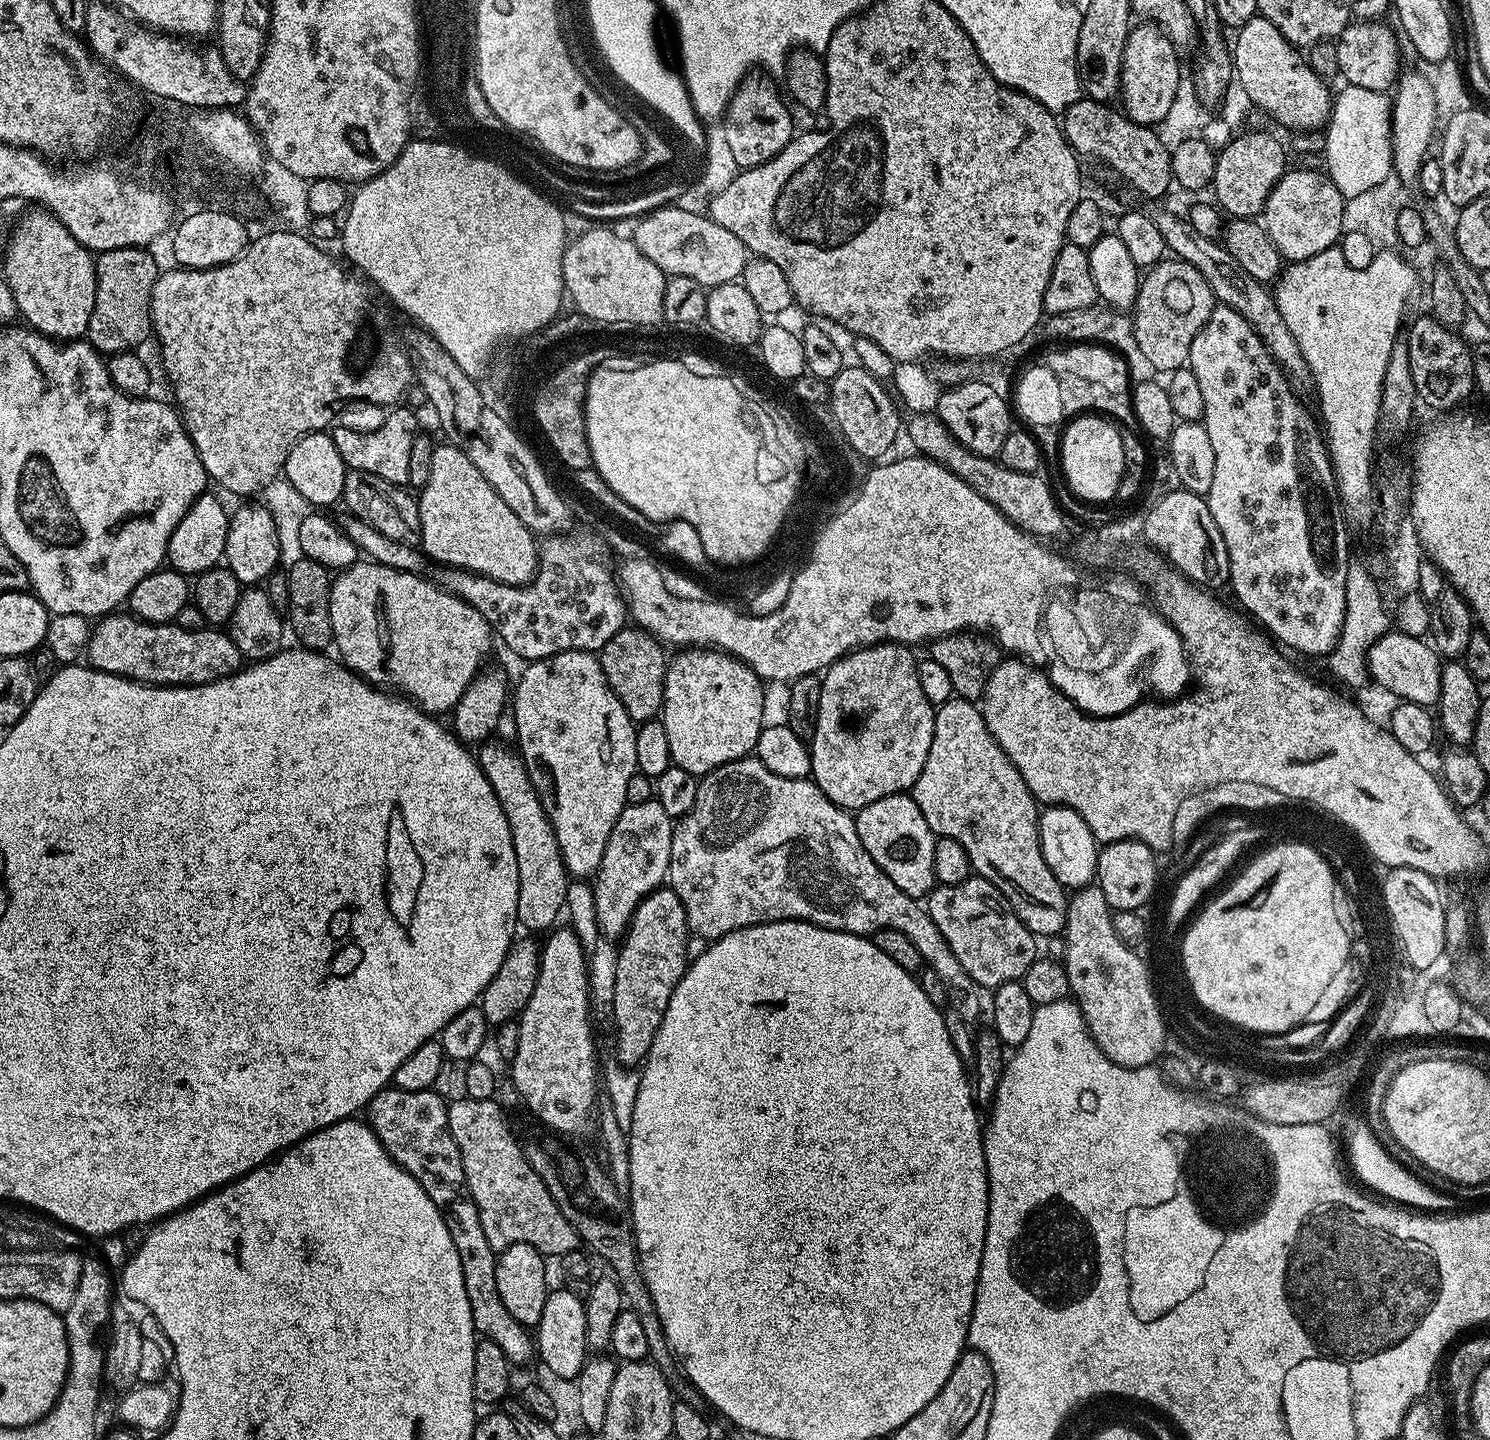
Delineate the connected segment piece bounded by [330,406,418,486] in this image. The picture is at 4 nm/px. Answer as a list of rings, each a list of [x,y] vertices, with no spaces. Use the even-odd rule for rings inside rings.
[[[396,406],[377,428],[369,432],[359,432],[356,428],[331,429],[330,435],[334,446],[338,446],[338,454],[342,454],[342,462],[351,470],[362,470],[366,474],[378,474],[378,478],[386,478],[386,482],[401,486],[408,484],[410,474],[410,446],[414,446],[414,438],[418,435],[416,416],[408,408]]]

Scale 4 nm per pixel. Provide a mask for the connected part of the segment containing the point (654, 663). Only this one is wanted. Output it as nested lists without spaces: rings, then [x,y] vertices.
[[[635,626],[620,628],[618,634],[614,634],[614,638],[610,638],[610,642],[600,648],[598,659],[606,674],[606,682],[634,722],[655,720],[661,715],[664,706],[664,679],[668,669],[664,651],[666,648],[661,641],[643,628]]]

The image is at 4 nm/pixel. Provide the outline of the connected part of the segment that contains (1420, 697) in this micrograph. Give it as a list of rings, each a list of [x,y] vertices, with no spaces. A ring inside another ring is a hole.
[[[1390,630],[1374,646],[1370,646],[1368,651],[1368,674],[1371,683],[1377,684],[1380,688],[1385,688],[1388,692],[1393,692],[1397,701],[1409,700],[1415,704],[1432,706],[1439,701],[1442,690],[1442,657],[1436,652],[1432,644],[1427,639],[1411,637],[1399,630]]]

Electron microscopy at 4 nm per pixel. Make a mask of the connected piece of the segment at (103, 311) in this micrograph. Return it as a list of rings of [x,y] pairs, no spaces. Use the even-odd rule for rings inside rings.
[[[147,247],[119,248],[106,250],[96,256],[96,297],[94,298],[94,314],[90,314],[87,343],[101,354],[114,352],[130,352],[135,350],[143,340],[153,335],[152,330],[152,291],[158,275],[156,260]]]

